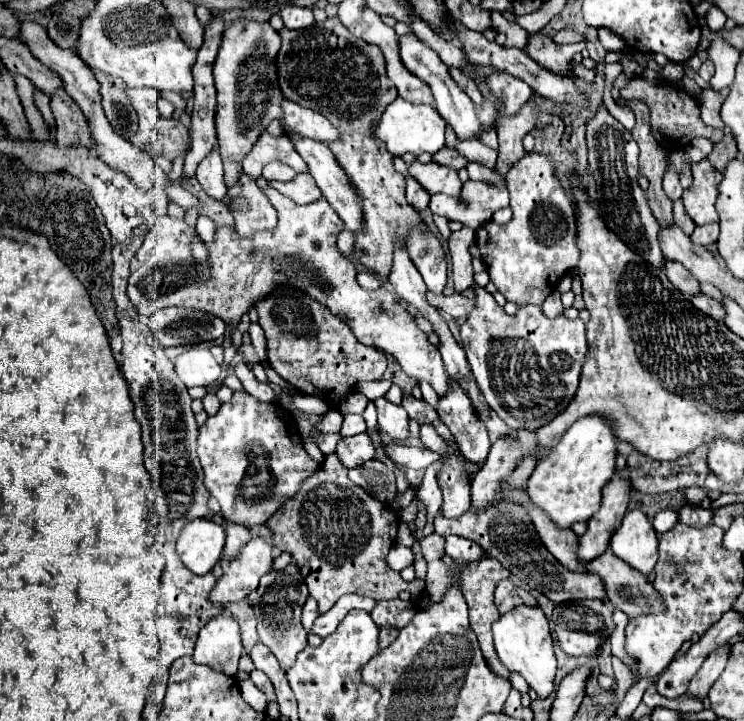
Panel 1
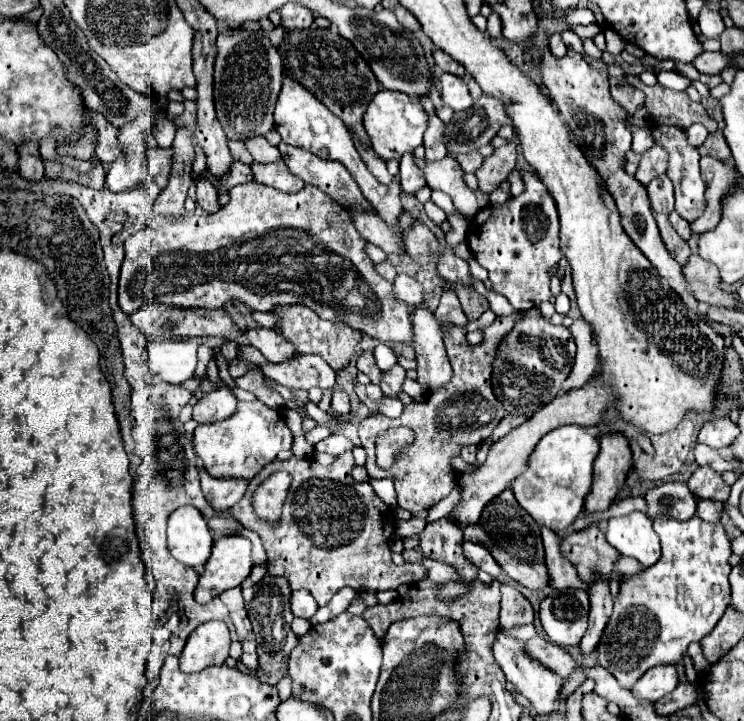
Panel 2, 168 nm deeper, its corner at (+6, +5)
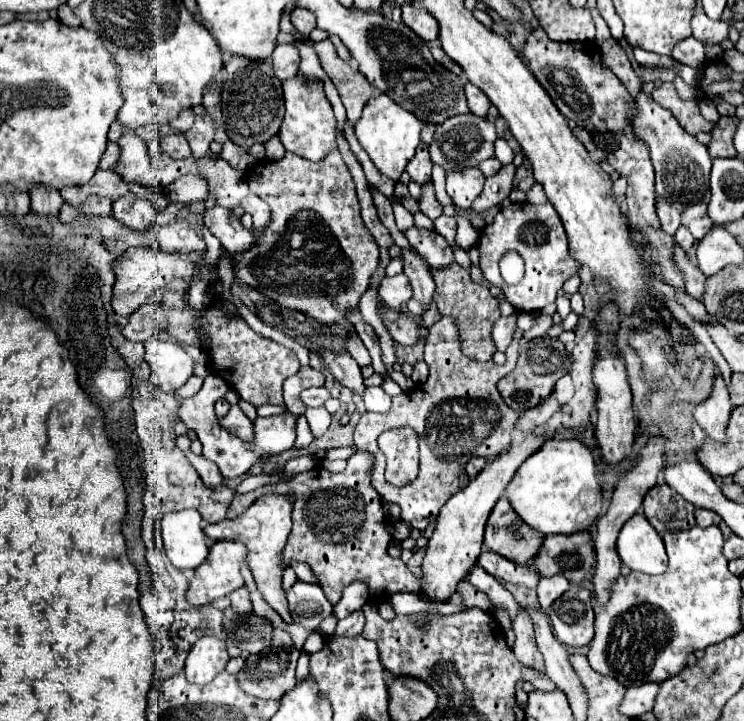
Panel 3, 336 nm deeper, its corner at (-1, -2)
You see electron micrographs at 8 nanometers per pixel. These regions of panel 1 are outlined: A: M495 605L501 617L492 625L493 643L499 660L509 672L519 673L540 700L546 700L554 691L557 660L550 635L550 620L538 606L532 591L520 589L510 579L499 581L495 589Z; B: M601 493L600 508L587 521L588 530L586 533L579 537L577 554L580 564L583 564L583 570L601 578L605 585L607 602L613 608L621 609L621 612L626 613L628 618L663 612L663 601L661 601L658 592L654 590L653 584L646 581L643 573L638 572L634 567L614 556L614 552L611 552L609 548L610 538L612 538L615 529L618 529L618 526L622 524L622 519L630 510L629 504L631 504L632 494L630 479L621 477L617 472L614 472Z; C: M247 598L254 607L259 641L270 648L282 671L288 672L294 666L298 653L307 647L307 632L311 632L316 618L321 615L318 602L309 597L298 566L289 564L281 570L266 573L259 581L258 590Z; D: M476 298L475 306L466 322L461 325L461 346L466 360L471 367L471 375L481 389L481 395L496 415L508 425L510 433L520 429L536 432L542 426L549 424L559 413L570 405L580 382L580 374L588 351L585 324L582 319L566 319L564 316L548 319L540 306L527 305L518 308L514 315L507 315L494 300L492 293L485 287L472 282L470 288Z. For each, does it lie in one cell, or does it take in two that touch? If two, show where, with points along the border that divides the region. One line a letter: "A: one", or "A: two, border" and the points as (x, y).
A: two, border (538, 607), (521, 604), (501, 614)
B: two, border (608, 548), (597, 557), (582, 563)
C: two, border (309, 597), (305, 601), (300, 614), (300, 622), (306, 632)
D: one

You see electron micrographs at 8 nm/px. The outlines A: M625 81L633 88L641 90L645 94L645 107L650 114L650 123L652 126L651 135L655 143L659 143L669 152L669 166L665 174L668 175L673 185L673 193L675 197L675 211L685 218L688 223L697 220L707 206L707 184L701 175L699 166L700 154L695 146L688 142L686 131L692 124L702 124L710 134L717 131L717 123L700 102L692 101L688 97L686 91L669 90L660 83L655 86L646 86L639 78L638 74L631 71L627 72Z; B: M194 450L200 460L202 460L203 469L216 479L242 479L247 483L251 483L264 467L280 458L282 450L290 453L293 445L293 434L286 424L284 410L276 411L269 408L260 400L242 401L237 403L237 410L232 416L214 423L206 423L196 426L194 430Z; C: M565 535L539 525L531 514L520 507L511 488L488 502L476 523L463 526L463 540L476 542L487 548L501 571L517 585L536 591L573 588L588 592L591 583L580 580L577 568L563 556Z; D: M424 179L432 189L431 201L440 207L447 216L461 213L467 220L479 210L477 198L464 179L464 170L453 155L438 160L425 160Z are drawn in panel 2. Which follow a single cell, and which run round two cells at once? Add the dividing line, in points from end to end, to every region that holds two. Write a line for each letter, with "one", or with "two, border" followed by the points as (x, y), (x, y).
A: two, border (652, 127), (675, 126), (684, 130)
B: one
C: two, border (541, 525), (540, 537), (544, 550), (544, 561), (550, 577), (548, 589)
D: two, border (432, 190), (443, 191), (450, 198), (457, 212)

